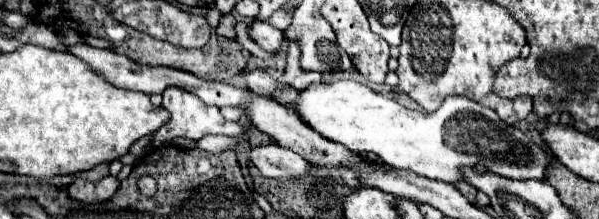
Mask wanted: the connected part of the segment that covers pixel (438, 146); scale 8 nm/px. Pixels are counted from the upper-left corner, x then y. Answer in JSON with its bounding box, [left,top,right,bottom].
[298,81,550,183]

